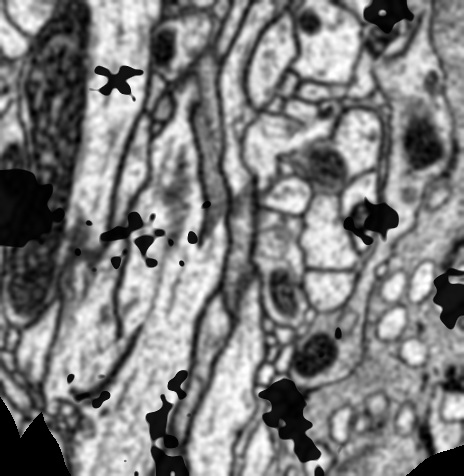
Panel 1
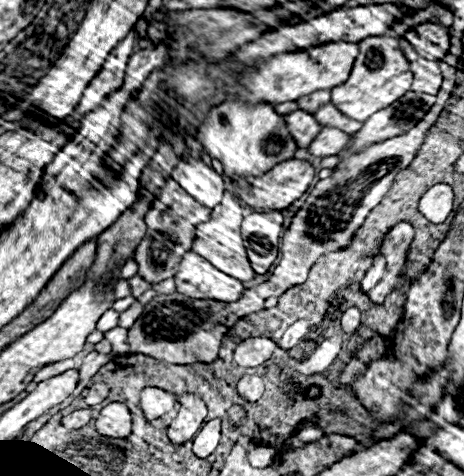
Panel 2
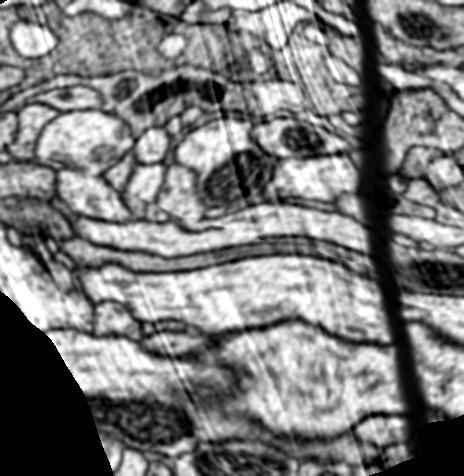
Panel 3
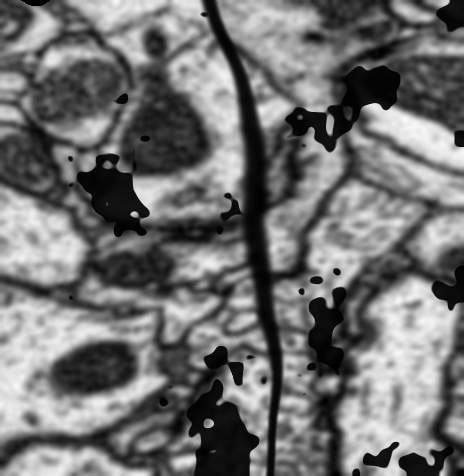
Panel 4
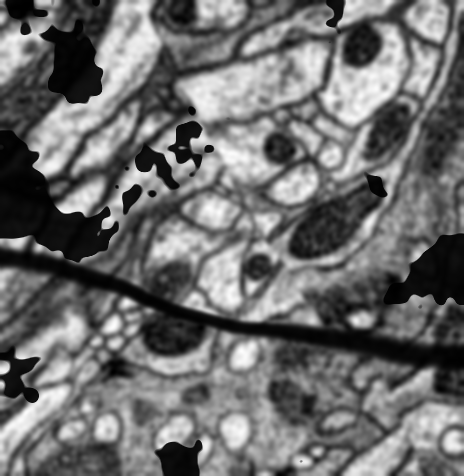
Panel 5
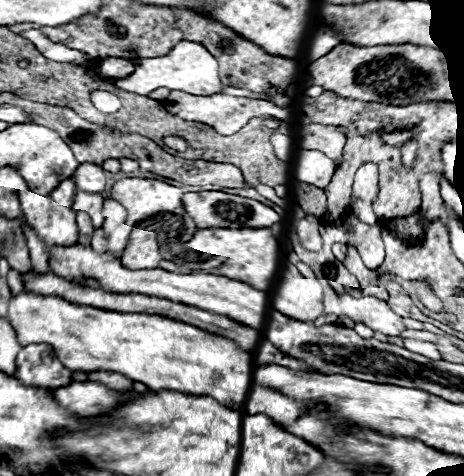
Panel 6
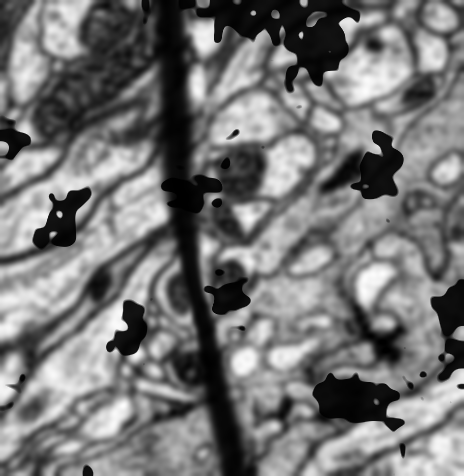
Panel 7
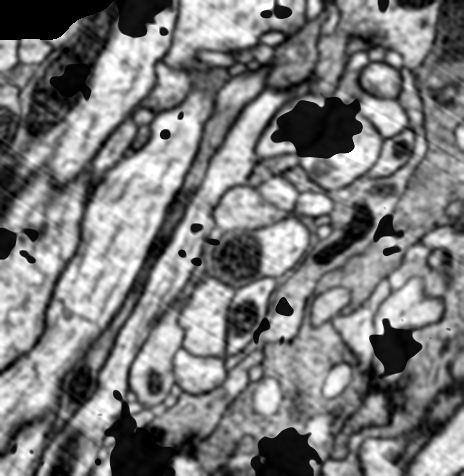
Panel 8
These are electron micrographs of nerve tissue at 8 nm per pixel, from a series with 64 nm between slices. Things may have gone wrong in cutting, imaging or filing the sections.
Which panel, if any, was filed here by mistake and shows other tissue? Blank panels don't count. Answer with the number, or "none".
4

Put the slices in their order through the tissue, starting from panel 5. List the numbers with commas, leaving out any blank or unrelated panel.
5, 2, 1, 7, 8, 3, 6

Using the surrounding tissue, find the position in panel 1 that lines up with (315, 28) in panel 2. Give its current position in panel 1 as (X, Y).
(244, 28)

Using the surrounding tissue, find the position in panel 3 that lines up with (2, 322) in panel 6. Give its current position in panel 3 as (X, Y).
(70, 290)

